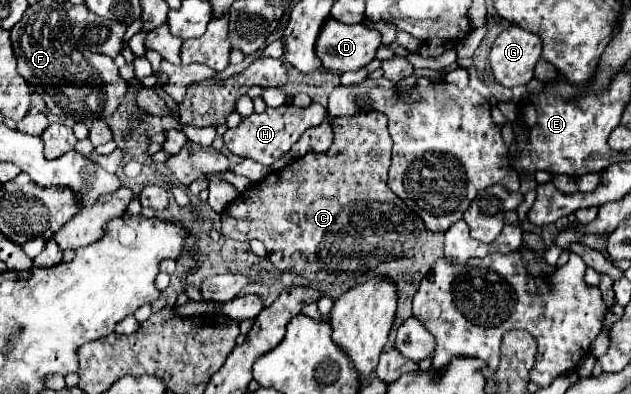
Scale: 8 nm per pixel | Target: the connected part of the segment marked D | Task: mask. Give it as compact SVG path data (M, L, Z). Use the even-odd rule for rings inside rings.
M330 18L322 36L318 36L318 56L322 66L332 72L362 70L376 58L382 38L376 30L364 24L342 24Z

